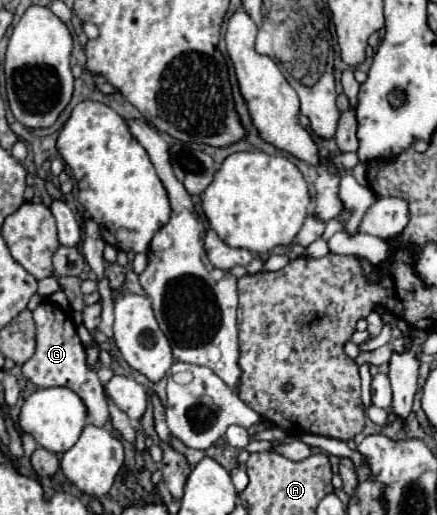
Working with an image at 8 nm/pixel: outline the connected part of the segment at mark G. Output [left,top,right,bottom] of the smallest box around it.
[22,301,108,427]

